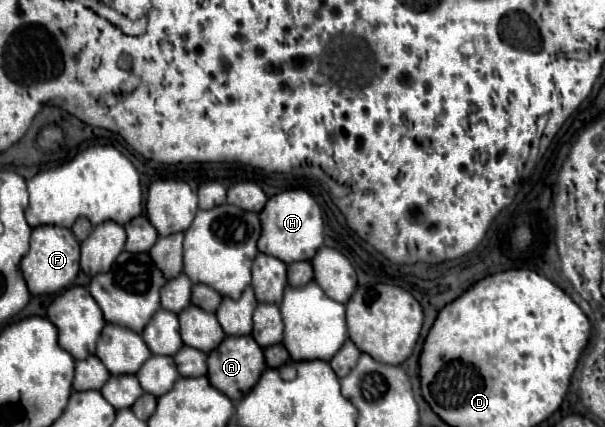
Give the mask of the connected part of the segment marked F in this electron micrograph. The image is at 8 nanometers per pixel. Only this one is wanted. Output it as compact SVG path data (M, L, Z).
M36 226L32 228L30 252L22 258L20 270L32 294L56 294L72 284L80 270L80 244L72 230L60 226Z

